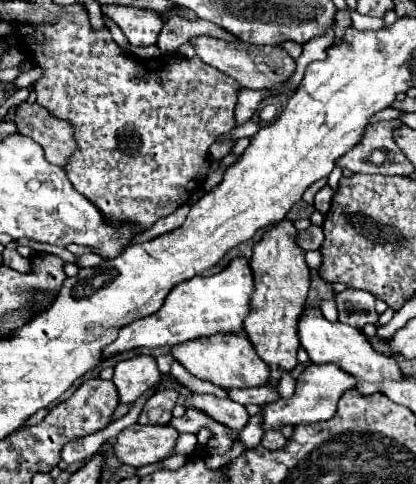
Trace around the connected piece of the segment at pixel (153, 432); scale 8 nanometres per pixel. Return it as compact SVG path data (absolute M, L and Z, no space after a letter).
M133 424L119 432L113 446L115 456L133 468L141 468L173 454L179 432L171 424Z

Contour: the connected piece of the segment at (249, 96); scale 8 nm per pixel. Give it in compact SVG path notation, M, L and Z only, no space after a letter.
M241 88L241 90L239 90L239 100L237 100L237 106L235 106L237 124L247 122L247 120L255 114L255 110L257 110L257 106L259 106L259 102L261 102L263 98L265 98L263 90Z

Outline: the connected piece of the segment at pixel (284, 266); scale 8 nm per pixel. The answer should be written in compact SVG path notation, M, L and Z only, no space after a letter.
M283 218L273 224L253 248L251 270L255 276L255 292L251 298L251 312L245 318L245 334L251 340L263 362L275 370L293 370L297 366L297 324L305 310L309 292L309 266L305 262L305 250L297 244L295 222Z

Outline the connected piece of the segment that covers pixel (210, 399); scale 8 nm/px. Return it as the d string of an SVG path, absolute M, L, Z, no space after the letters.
M193 394L185 406L197 406L199 410L205 410L211 418L217 422L233 428L233 430L243 430L249 422L249 414L245 406L233 402L233 400L223 400L217 396L207 396L207 394Z

